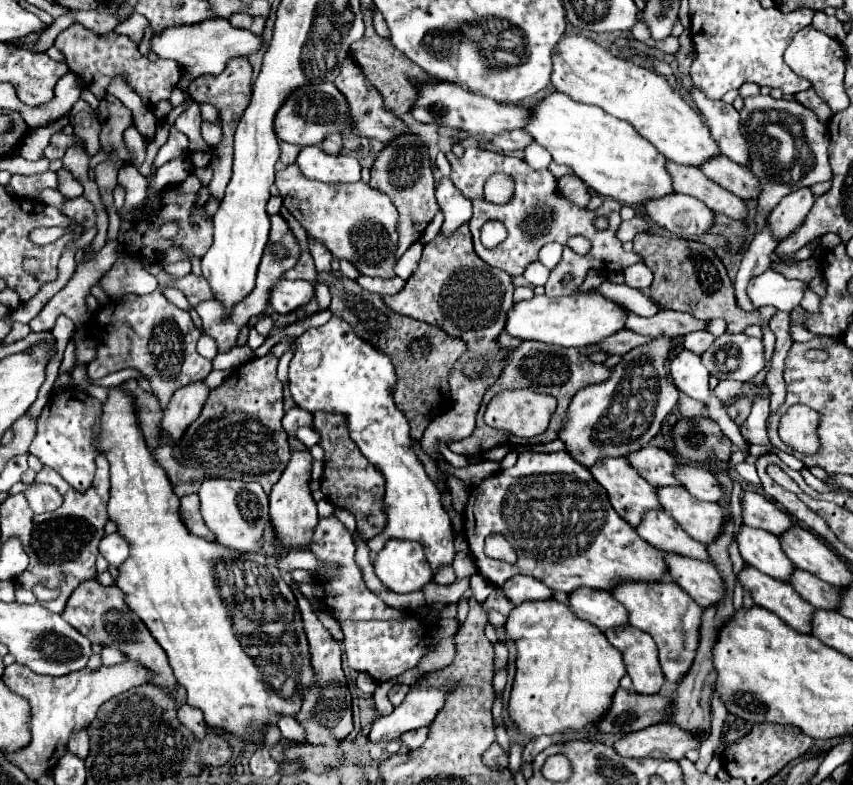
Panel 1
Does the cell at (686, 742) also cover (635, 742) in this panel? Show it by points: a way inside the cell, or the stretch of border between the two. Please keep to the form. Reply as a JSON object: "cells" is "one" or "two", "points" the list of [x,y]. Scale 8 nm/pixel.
{"cells":"one","points":[[647,740]]}

